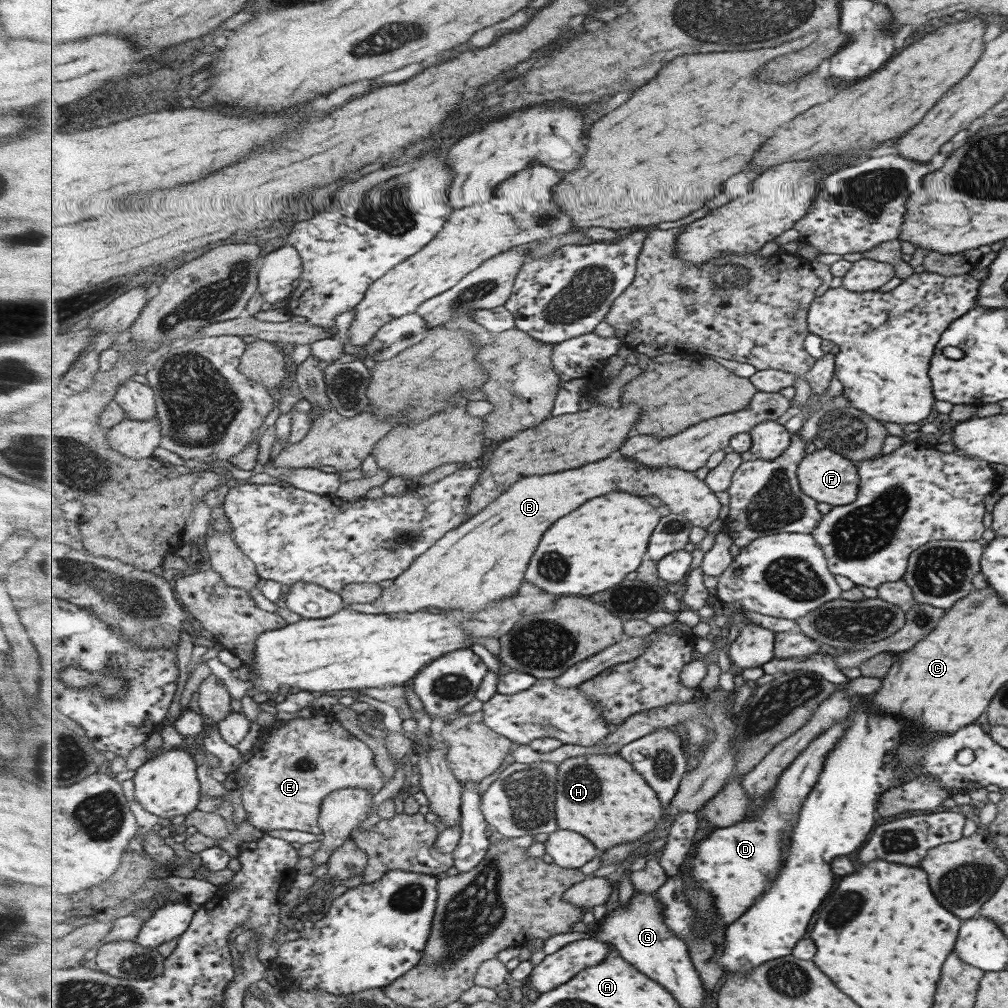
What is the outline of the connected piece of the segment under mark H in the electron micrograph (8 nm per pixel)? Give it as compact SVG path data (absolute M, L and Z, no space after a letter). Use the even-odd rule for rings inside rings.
M621 753L573 756L558 766L558 829L583 834L601 852L641 841L665 818L657 791Z

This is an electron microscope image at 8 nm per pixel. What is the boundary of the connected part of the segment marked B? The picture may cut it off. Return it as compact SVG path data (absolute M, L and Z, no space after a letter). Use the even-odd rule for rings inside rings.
M619 452L600 462L593 462L582 468L570 469L555 474L537 474L522 478L509 490L505 491L495 502L492 502L471 517L457 529L447 533L437 541L425 554L422 554L400 577L394 580L391 587L385 588L377 601L368 604L351 605L352 609L367 614L397 614L427 612L429 608L440 610L463 610L475 614L488 609L490 605L497 605L508 598L516 597L520 593L525 581L525 572L529 568L537 546L543 534L555 524L555 520L567 516L569 512L583 506L587 500L609 492L631 492L639 496L647 494L657 496L663 504L669 507L671 513L683 514L690 518L695 526L709 528L715 520L724 518L726 508L721 506L717 494L705 480L701 480L695 473L677 468L649 469L634 459L627 459Z

